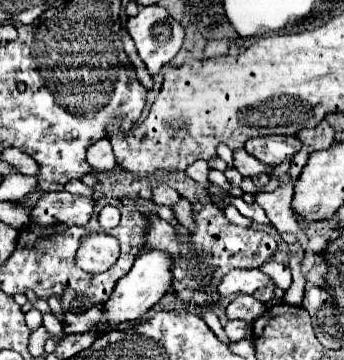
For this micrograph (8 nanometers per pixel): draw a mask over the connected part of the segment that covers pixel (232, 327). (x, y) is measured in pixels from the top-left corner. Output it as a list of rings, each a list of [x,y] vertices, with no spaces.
[[[226,322],[226,326],[224,326],[224,330],[226,330],[226,334],[228,334],[228,338],[230,340],[242,340],[242,338],[246,338],[246,334],[248,334],[248,324],[244,324],[244,322]]]

